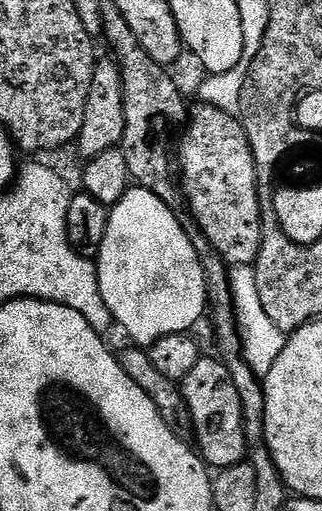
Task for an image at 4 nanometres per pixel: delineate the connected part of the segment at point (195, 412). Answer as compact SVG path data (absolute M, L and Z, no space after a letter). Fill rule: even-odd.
M201 356L198 367L194 367L182 383L182 392L192 416L195 448L213 470L219 471L241 464L250 450L244 434L244 412L242 399L238 399L238 387L234 387L223 360L213 357Z

